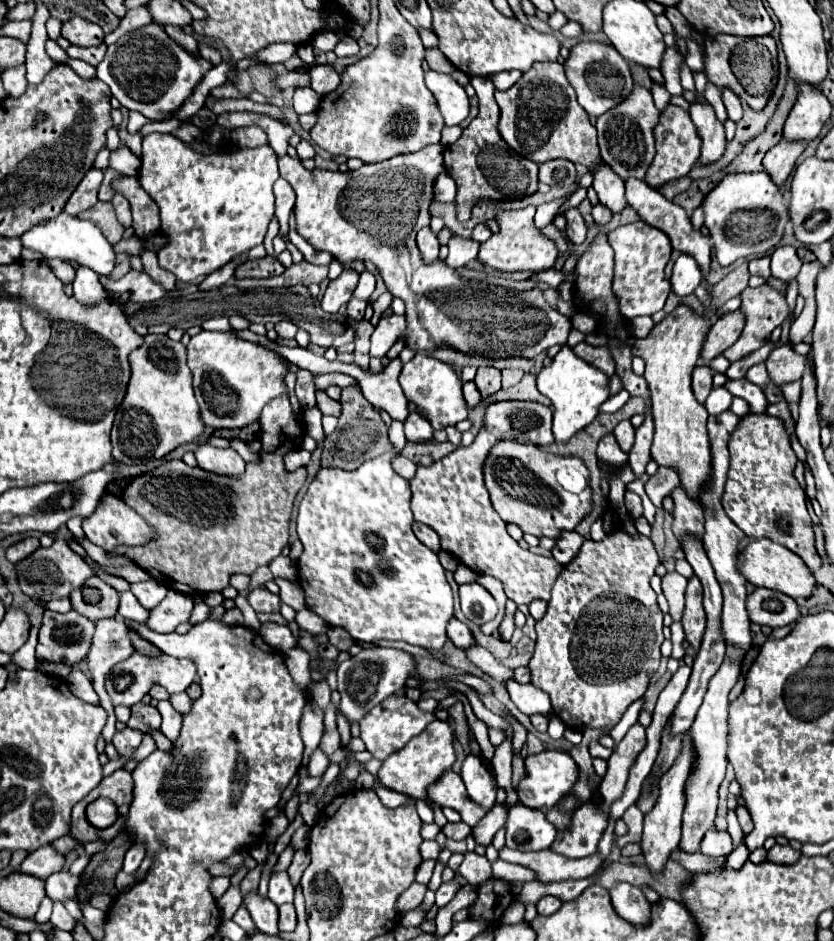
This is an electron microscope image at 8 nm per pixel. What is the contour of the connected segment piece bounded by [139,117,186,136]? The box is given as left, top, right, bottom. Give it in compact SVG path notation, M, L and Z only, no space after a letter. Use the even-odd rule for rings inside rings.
M170 118L161 122L148 123L141 128L139 133L142 136L146 136L152 132L158 132L162 134L173 134L173 132L186 121L177 120L176 118Z

